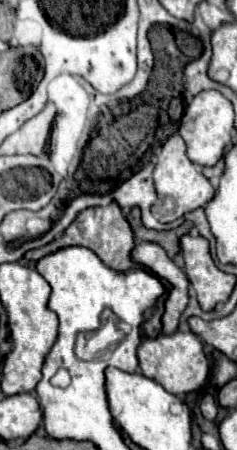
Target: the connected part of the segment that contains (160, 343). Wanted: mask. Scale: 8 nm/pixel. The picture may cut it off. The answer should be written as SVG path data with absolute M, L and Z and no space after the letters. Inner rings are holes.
M174 332L170 336L160 334L158 338L146 338L138 346L138 360L140 360L142 374L162 384L170 394L184 396L208 384L210 360L206 358L202 350L202 342L194 332Z

